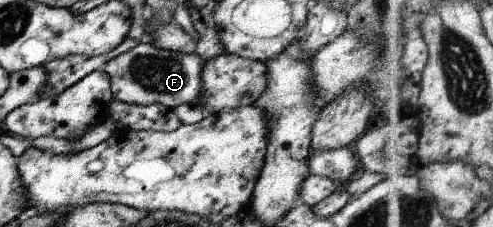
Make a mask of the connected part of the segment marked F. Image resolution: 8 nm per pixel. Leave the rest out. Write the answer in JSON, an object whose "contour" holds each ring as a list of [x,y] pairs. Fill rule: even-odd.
{"contour":[[[141,42],[110,59],[101,70],[109,76],[113,100],[142,106],[161,104],[173,109],[181,103],[190,105],[198,100],[202,64],[194,52],[164,50]]]}

